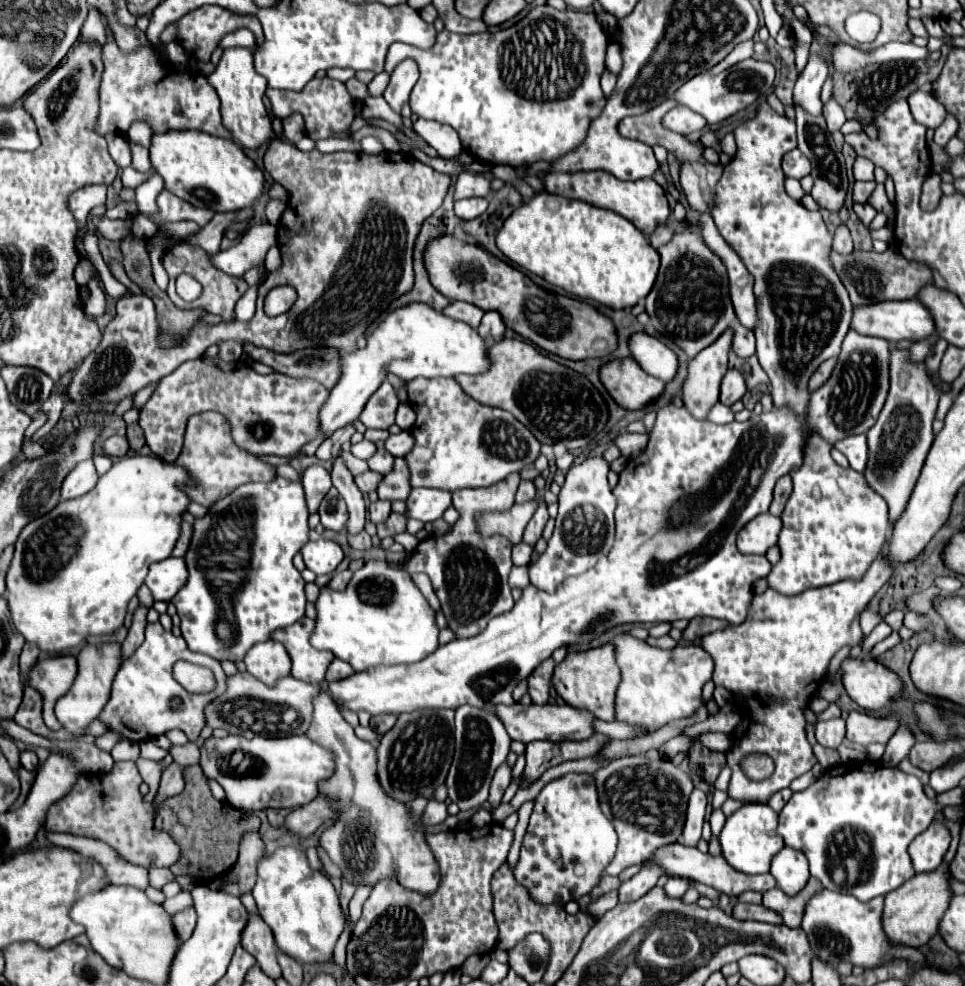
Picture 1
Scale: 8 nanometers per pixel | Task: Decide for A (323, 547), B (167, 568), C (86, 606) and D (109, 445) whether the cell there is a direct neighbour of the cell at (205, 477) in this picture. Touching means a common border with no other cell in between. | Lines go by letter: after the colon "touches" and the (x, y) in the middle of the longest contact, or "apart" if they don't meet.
A: apart
B: apart
C: touches (192, 478)
D: apart

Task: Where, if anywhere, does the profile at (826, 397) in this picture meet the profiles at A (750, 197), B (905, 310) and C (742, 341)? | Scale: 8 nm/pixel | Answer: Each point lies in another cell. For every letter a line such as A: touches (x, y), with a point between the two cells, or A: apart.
A: touches (842, 342)
B: touches (871, 335)
C: apart

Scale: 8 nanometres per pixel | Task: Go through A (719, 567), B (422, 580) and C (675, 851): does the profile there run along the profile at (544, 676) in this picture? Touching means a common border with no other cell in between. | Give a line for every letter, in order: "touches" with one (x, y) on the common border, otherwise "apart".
A: touches (537, 666)
B: apart
C: apart

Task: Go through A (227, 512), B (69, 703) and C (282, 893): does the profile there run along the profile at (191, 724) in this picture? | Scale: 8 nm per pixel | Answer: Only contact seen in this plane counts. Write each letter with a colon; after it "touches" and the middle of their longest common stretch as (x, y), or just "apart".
A: touches (198, 652)
B: touches (110, 689)
C: apart

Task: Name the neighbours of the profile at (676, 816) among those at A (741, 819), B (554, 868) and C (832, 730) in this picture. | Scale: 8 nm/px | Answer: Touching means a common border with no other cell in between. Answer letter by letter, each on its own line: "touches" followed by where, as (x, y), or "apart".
A: apart
B: touches (608, 820)
C: apart

